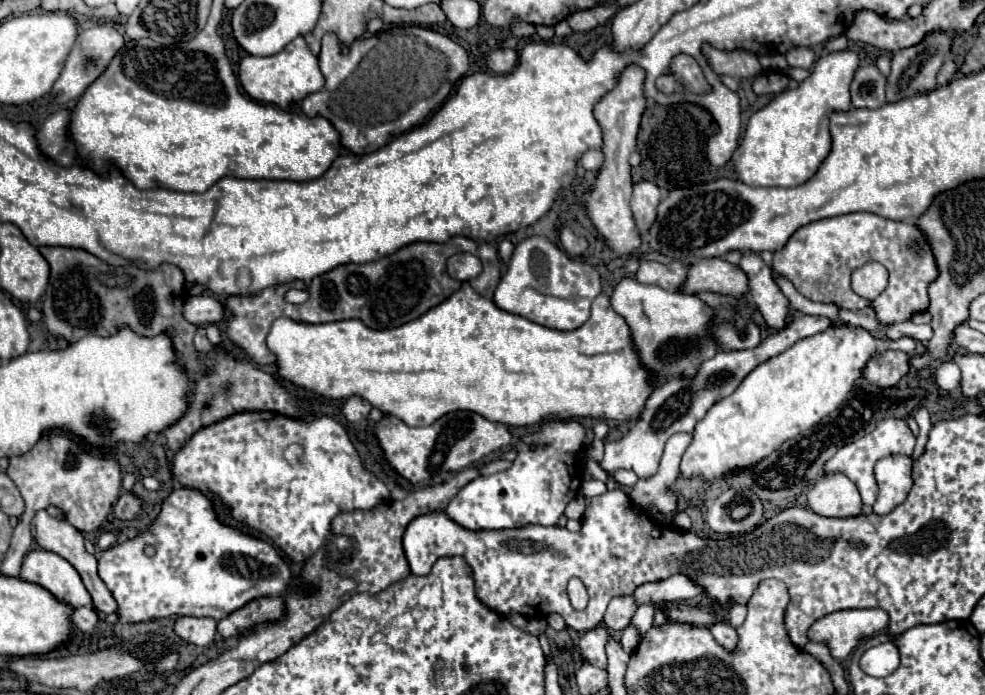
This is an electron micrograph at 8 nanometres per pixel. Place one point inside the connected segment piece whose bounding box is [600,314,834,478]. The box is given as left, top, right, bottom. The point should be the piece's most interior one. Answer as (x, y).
(677, 405)

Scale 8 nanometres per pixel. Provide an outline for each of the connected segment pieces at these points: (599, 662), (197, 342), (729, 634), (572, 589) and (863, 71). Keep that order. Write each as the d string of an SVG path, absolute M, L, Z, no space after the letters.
M596 626L594 630L588 630L580 640L578 640L578 650L585 663L606 668L606 644L610 640L610 634L604 626Z
M198 326L198 332L196 332L196 336L194 336L194 346L196 346L198 350L202 350L202 352L208 352L208 350L212 348L210 340L206 338L206 328L204 328L204 326Z
M714 624L710 632L716 638L716 642L722 644L728 652L734 652L734 648L738 646L738 634L730 624Z
M572 578L567 586L568 597L575 610L582 611L587 607L589 596L584 584L579 578Z
M874 64L858 68L850 86L852 106L854 108L884 106L884 86L886 86L886 78Z

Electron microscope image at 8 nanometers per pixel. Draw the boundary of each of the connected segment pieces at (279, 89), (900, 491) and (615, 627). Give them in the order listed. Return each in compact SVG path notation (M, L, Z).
M302 36L294 38L288 44L288 50L282 50L272 56L244 56L238 68L238 78L246 94L258 102L274 104L288 108L294 102L300 102L304 96L318 92L324 86L324 76L318 68L318 58L308 50Z
M888 456L882 458L876 468L876 482L880 488L874 504L874 514L890 514L896 506L904 504L912 488L912 458L910 456Z
M632 596L612 598L602 622L610 632L620 632L630 624L630 618L634 612L636 612L636 604L634 604Z

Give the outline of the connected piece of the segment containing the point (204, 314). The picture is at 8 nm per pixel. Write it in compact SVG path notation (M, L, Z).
M200 294L200 296L190 296L186 300L182 314L192 324L214 324L214 322L218 322L222 318L224 308L214 296Z

